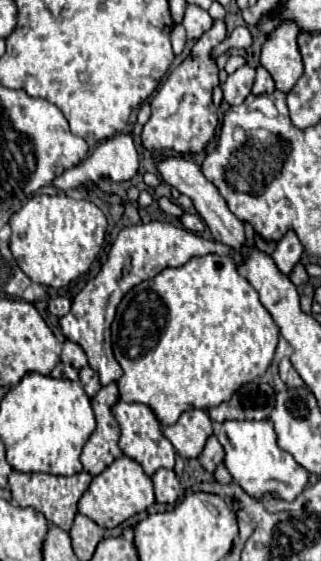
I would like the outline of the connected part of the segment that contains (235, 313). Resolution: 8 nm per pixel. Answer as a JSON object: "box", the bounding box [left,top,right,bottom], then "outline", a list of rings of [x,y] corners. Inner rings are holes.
{"box":[112,255,280,425],"outline":[[[202,255],[202,257],[192,257],[186,265],[176,267],[176,269],[164,269],[162,273],[158,273],[154,279],[142,281],[140,285],[136,285],[134,289],[130,289],[126,293],[126,297],[122,299],[122,303],[118,305],[116,311],[116,319],[112,323],[112,347],[114,347],[114,355],[118,359],[118,363],[124,369],[124,375],[118,381],[118,389],[120,389],[120,399],[126,403],[144,403],[148,405],[154,415],[158,417],[158,421],[162,425],[172,425],[174,421],[178,421],[178,417],[188,411],[188,409],[210,409],[216,407],[224,401],[228,401],[232,397],[232,393],[244,385],[250,383],[252,379],[264,375],[264,371],[268,369],[268,365],[272,363],[276,345],[278,345],[278,337],[280,337],[280,329],[274,323],[274,319],[270,317],[270,313],[262,307],[256,289],[248,283],[246,277],[242,277],[238,273],[238,263],[230,257],[222,257],[222,255]]]}

